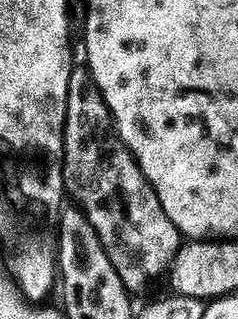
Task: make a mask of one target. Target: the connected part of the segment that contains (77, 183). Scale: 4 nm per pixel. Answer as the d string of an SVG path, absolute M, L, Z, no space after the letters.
M73 67L70 71L62 172L67 196L76 200L73 202L90 219L94 231L98 231L98 239L102 239L102 247L129 294L136 295L155 277L169 272L182 244L182 235L166 219L154 187L142 175L132 152L116 136L112 113L90 83L90 74L84 67Z

